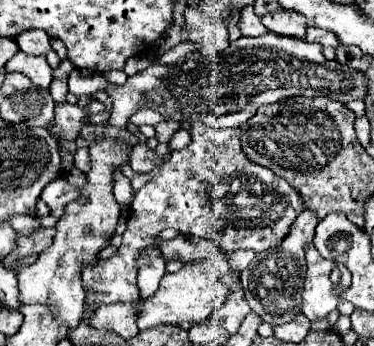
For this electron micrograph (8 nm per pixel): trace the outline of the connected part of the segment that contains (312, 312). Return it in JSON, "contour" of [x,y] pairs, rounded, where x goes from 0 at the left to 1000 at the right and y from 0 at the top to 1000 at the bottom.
{"contour":[[[840,711],[818,717],[818,803],[813,803],[813,838],[807,838],[807,908],[829,931],[850,931],[861,919],[877,919],[882,902],[904,890],[914,873],[909,844],[930,832],[936,786],[914,769],[914,809],[904,821],[882,815],[882,786],[904,775],[898,757],[866,751]]]}

